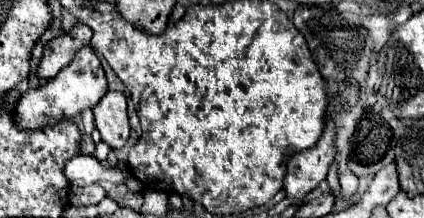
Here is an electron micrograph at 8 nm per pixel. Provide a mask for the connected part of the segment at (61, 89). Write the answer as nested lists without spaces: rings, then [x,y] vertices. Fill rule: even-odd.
[[[84,46],[82,50],[78,50],[70,66],[64,66],[64,70],[60,70],[54,78],[50,78],[40,88],[28,90],[22,94],[22,100],[16,110],[16,116],[18,116],[16,122],[22,128],[34,130],[34,128],[52,124],[56,120],[68,120],[86,108],[94,108],[106,92],[108,92],[108,82],[106,82],[106,74],[100,64],[100,58],[90,46]]]

